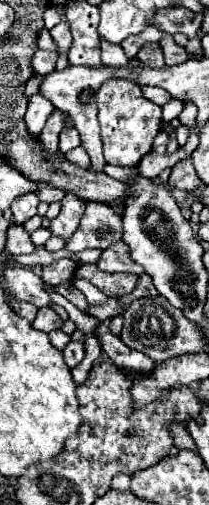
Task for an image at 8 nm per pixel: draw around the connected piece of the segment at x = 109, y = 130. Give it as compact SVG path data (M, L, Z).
M110 79L98 91L98 121L104 143L104 159L108 165L136 167L140 159L152 151L152 143L160 133L162 109L148 101L140 87L126 79Z

